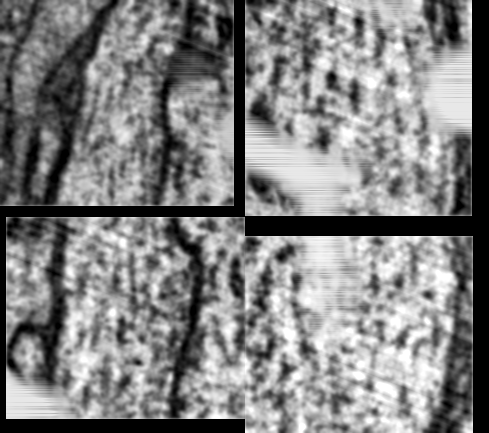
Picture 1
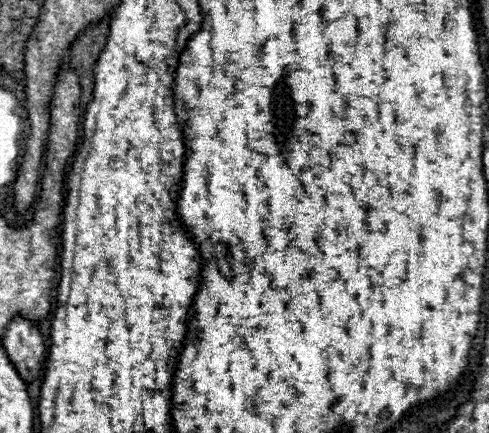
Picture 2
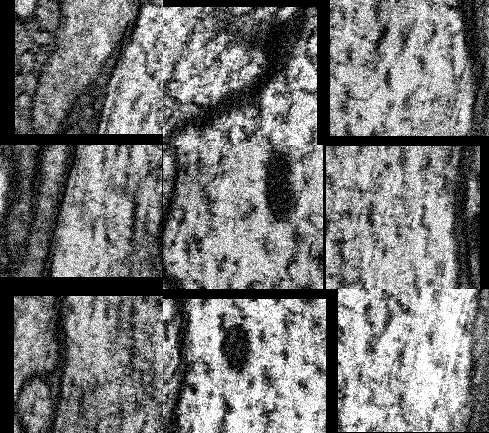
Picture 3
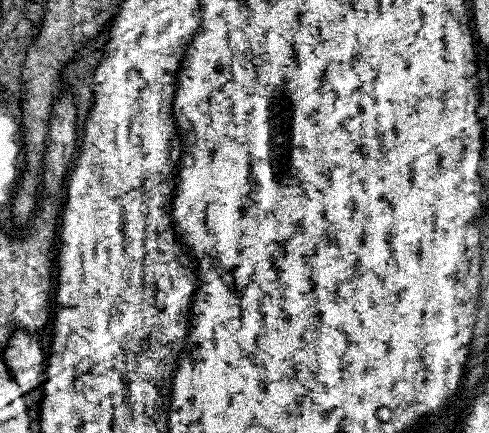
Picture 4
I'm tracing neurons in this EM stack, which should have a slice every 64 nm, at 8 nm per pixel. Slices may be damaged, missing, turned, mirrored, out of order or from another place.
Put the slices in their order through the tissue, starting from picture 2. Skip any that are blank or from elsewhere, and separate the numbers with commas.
2, 4, 1, 3

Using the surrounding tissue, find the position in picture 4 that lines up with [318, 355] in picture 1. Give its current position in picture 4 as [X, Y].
[335, 336]

